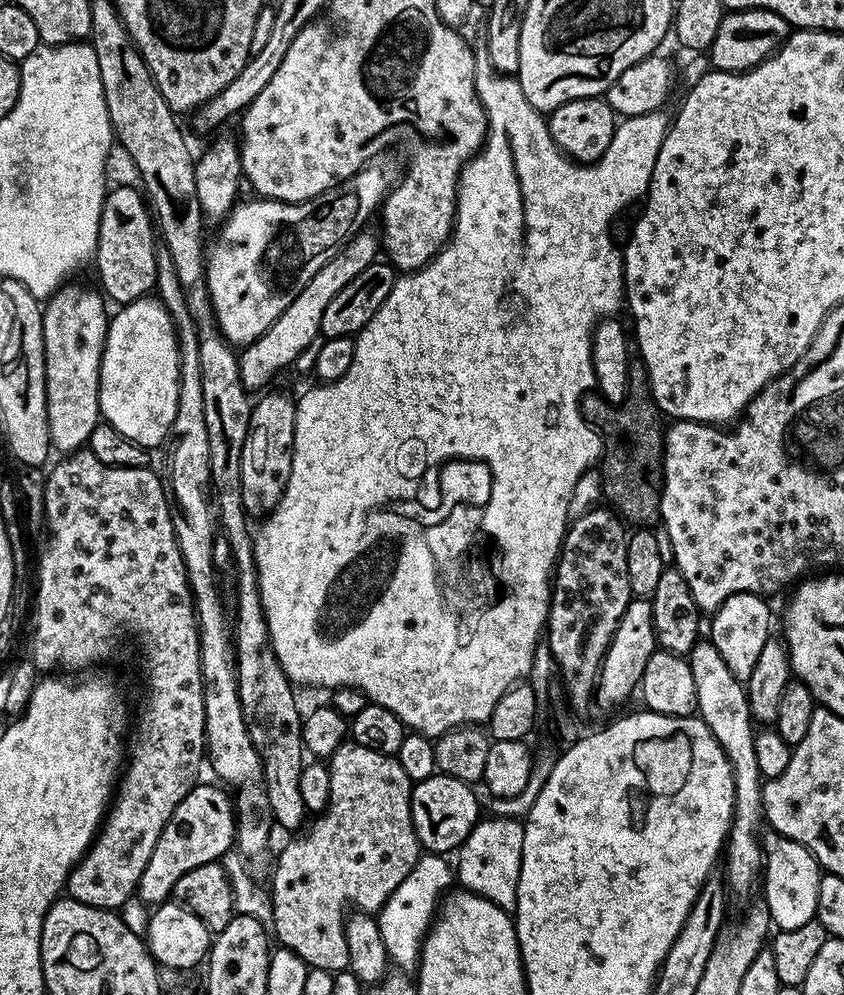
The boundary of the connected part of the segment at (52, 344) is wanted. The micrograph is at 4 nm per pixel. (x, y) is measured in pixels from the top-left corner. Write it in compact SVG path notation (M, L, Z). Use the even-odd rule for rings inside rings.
M72 283L61 286L43 305L48 429L52 447L60 454L83 449L90 430L101 423L100 363L110 319L110 312L104 309L105 297L95 287L79 288Z

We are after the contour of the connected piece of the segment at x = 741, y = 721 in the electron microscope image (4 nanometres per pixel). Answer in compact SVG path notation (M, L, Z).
M698 639L686 659L694 674L694 687L698 693L697 713L708 727L708 732L714 734L717 745L724 752L726 763L732 768L732 824L726 830L728 854L722 858L722 879L731 895L733 892L736 896L748 896L755 884L757 887L765 867L761 844L764 786L762 775L760 776L760 760L756 757L758 740L754 735L754 719L748 705L748 693L745 685L732 673L730 666L726 666L722 654L718 654L718 646L714 646L711 639Z

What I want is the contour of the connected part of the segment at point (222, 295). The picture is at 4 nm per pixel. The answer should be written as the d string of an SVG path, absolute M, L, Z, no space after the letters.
M380 162L365 164L343 184L329 188L328 191L300 204L286 204L282 200L267 198L248 198L237 203L224 217L219 225L221 228L216 241L213 244L211 241L206 248L206 283L208 296L212 299L215 323L229 344L253 344L271 326L274 318L278 318L278 314L282 314L282 310L286 310L286 306L294 302L302 286L306 286L306 282L310 282L310 278L314 278L314 274L318 274L318 270L326 266L326 262L340 249L341 244L349 239L353 231L352 223L356 219L370 219L372 211L381 207L384 197L390 191L388 175L392 168L388 164L376 163Z

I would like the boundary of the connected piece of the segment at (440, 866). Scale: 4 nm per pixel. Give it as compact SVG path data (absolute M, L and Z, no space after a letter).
M423 853L414 869L398 884L398 888L377 913L389 961L401 971L412 972L419 967L423 939L435 919L441 896L453 885L454 868L445 860L439 853Z

